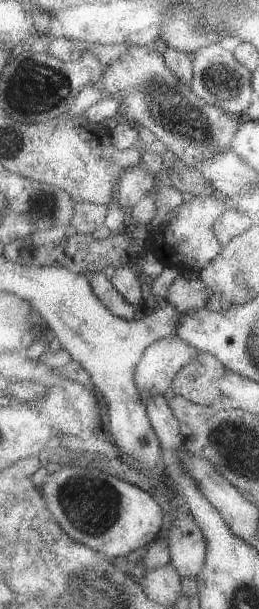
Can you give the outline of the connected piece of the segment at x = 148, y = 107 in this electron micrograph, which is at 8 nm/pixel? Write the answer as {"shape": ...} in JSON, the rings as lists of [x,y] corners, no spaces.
{"shape":[[[157,42],[129,44],[123,56],[104,67],[104,73],[94,85],[101,93],[111,96],[110,98],[119,98],[118,116],[123,121],[153,131],[157,139],[184,164],[194,167],[197,160],[213,156],[219,150],[231,149],[233,138],[241,128],[242,122],[238,116],[233,116],[220,106],[209,104],[204,98],[197,96],[193,87],[187,86],[169,68],[167,58],[157,48]]]}

